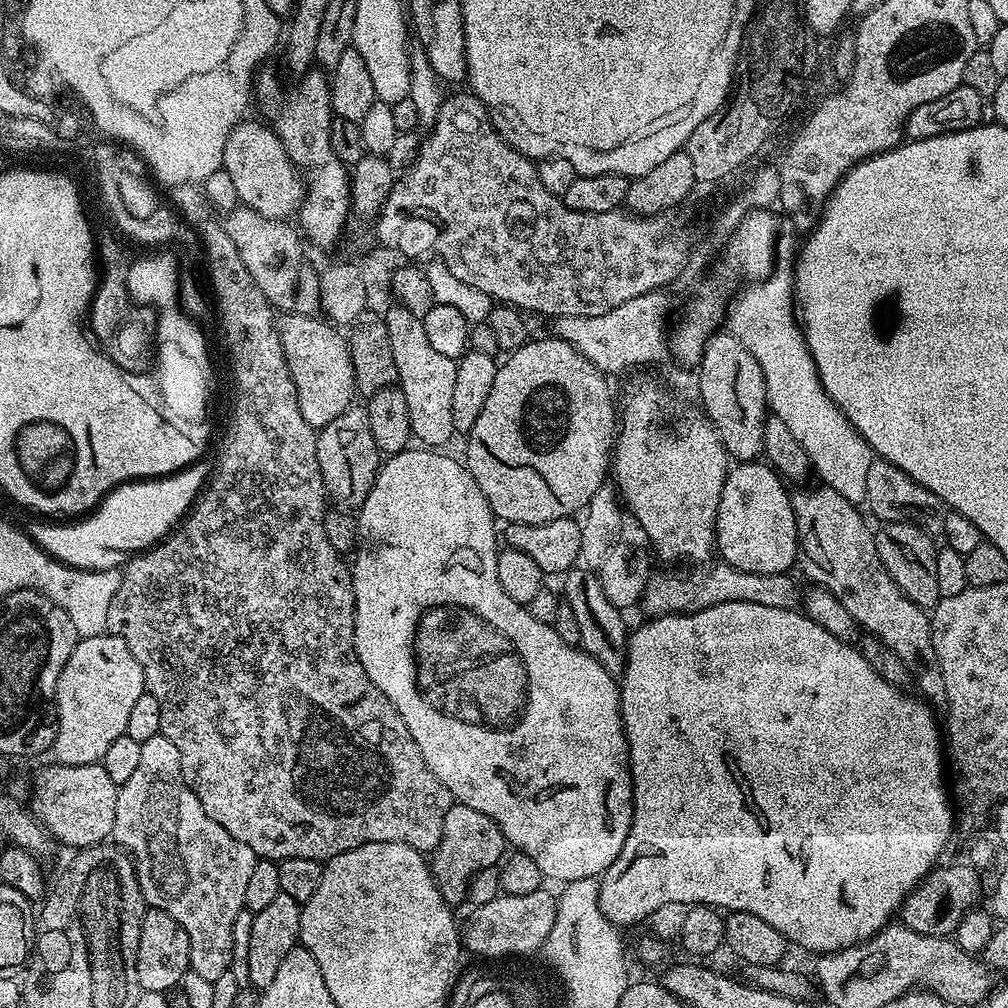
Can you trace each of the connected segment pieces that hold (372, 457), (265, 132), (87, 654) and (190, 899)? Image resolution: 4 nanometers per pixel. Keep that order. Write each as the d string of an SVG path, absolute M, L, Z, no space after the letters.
M367 407L347 408L338 414L338 418L334 418L334 422L319 429L316 433L316 457L327 499L335 507L358 510L366 502L366 494L370 494L382 463L382 454L374 442L374 434L370 434Z
M245 118L235 124L226 138L222 166L238 189L240 204L268 219L287 221L288 215L293 215L304 201L304 177L292 165L282 142L267 123Z
M105 634L77 639L56 683L56 737L50 740L55 763L70 766L101 763L109 746L125 736L130 709L145 690L142 666L138 666L138 658L130 654L130 646L122 638Z
M158 735L146 738L142 744L142 754L138 757L134 774L116 790L111 839L131 856L145 905L162 909L174 918L174 922L178 922L182 930L186 930L186 938L190 942L189 969L211 981L231 969L234 918L245 911L246 886L258 858L246 842L230 838L230 834L226 834L226 830L222 830L222 826L218 826L218 822L202 810L202 802L198 802L194 790L190 790L184 780L178 750L170 738Z

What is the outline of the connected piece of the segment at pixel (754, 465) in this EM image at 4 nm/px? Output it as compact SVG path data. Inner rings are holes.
M740 462L729 467L728 477L722 486L716 515L716 547L719 559L750 574L785 574L798 560L800 543L796 537L796 519L792 497L785 481L775 468L764 462Z

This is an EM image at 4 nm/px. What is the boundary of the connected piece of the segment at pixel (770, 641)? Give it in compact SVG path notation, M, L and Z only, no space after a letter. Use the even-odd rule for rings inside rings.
M718 602L709 608L703 608L697 612L676 612L673 616L653 616L645 619L641 628L633 627L628 638L628 661L624 667L623 676L619 677L620 685L620 717L624 727L624 737L628 743L628 765L632 771L632 819L628 826L626 842L620 847L620 853L613 856L612 864L607 868L600 882L600 909L610 923L615 924L621 930L627 930L631 924L640 924L647 916L655 914L659 908L667 904L707 904L710 908L729 912L745 912L754 914L754 918L762 918L762 922L774 926L778 934L782 934L789 945L805 948L808 952L823 954L837 952L843 948L853 948L861 944L863 940L878 935L888 927L890 921L899 913L904 905L904 900L915 890L920 881L932 871L940 851L948 844L952 832L954 836L954 804L948 801L948 792L943 788L944 784L944 756L940 753L940 740L942 744L942 728L936 725L933 709L923 699L909 694L907 691L890 686L883 678L878 678L866 662L866 658L860 653L859 647L853 646L847 640L834 638L830 630L818 626L803 611L796 608L779 608L778 606L758 606L758 602Z

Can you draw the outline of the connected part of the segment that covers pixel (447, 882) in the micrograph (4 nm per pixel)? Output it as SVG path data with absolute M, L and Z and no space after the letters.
M453 803L446 814L446 822L442 822L442 838L430 856L432 877L442 898L450 906L463 905L468 898L470 878L478 874L478 870L497 867L505 855L506 841L500 827L486 818L486 814L478 814L478 810L470 810L470 806L465 804Z

